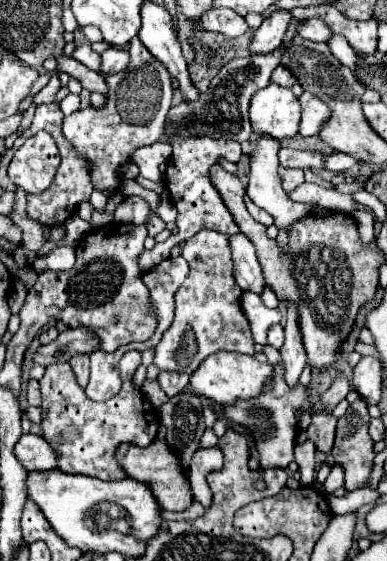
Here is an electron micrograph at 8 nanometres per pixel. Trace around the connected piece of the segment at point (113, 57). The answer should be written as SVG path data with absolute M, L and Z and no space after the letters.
M106 49L102 55L100 55L102 63L100 63L100 71L104 75L114 75L114 73L120 73L122 69L126 69L126 63L128 63L128 51L126 49Z

